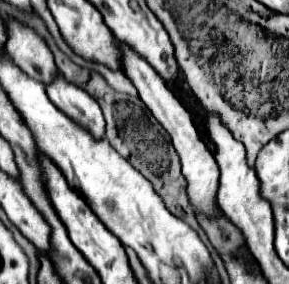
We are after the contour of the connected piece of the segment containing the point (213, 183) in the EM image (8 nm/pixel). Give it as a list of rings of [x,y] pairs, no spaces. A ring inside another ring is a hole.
[[[115,39],[117,49],[121,51],[121,65],[125,75],[133,81],[133,85],[139,91],[141,101],[147,105],[147,109],[153,113],[153,117],[167,129],[167,133],[171,135],[173,147],[181,157],[181,165],[183,165],[183,175],[187,179],[187,193],[189,193],[189,201],[193,203],[195,211],[203,211],[207,215],[215,215],[217,209],[217,187],[219,187],[219,169],[217,163],[213,159],[213,155],[209,153],[207,145],[203,143],[203,139],[199,137],[193,121],[191,121],[191,113],[183,107],[183,103],[173,95],[173,91],[167,87],[165,79],[161,79],[161,75],[139,55],[133,53],[131,45],[125,45],[121,41]]]

